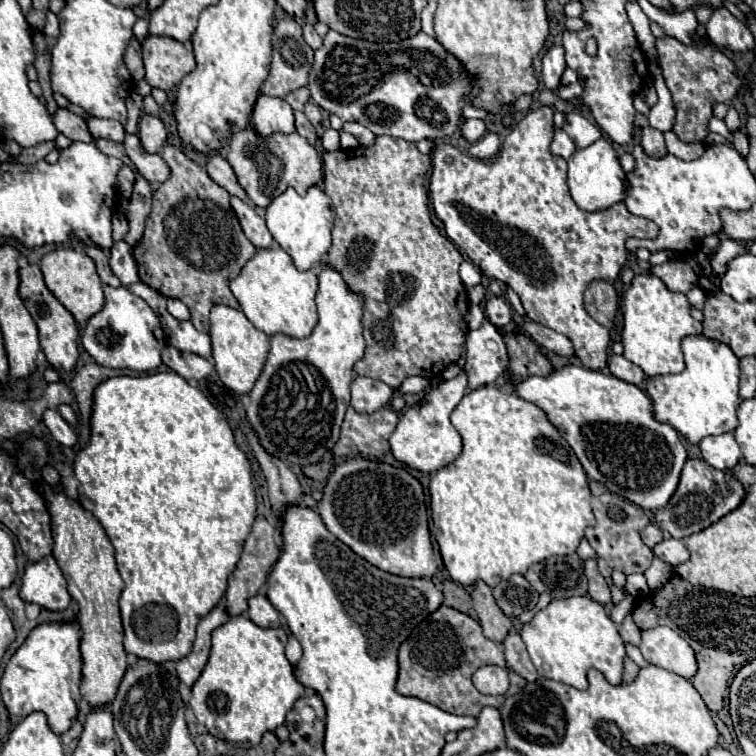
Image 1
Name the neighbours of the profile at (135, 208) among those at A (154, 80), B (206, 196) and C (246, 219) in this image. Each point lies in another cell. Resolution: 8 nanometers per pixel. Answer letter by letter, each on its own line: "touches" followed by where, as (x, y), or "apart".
A: apart
B: touches (147, 218)
C: apart

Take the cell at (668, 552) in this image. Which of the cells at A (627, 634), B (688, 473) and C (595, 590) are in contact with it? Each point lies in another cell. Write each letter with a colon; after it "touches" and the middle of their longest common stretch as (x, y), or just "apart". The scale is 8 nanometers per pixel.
A: apart
B: touches (674, 537)
C: apart

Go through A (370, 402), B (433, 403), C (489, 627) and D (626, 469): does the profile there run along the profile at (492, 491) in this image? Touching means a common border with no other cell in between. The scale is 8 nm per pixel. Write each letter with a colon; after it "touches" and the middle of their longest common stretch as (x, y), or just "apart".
A: apart
B: touches (457, 433)
C: touches (484, 582)
D: touches (556, 428)

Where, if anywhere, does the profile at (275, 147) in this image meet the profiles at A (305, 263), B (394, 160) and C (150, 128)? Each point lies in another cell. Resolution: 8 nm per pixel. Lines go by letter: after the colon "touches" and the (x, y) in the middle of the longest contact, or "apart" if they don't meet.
A: touches (295, 191)
B: touches (321, 169)
C: apart

